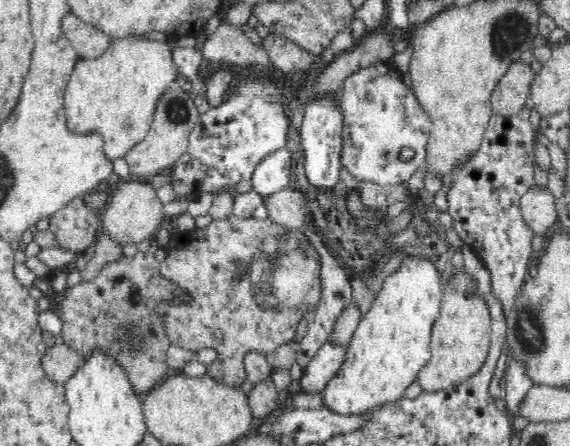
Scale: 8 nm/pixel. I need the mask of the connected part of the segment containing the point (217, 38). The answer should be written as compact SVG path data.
M226 23L219 27L216 32L210 32L204 38L204 61L212 60L217 64L227 60L241 67L256 63L261 64L264 70L276 69L266 50L253 44L239 28Z

